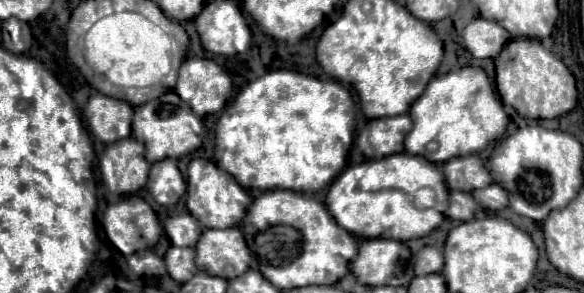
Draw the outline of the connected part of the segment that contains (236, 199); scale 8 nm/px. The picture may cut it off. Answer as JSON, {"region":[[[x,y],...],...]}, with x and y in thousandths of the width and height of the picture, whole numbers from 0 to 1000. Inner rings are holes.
{"region":[[[330,539],[324,553],[324,580],[320,580],[320,710],[348,771],[354,771],[354,778],[406,771],[413,758],[426,689],[430,689],[426,662],[406,628],[406,614],[392,587],[375,580],[361,546]],[[382,608],[385,608],[385,621],[382,621]]]}

